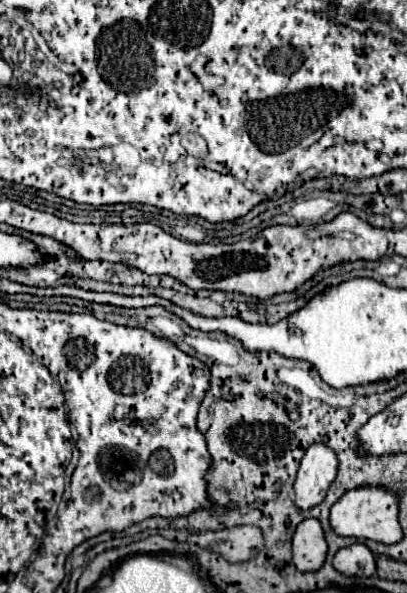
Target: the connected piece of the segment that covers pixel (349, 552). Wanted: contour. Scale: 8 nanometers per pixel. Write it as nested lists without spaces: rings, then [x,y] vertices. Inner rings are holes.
[[[351,544],[341,548],[333,558],[335,570],[345,576],[371,576],[375,574],[375,556],[365,544]]]

